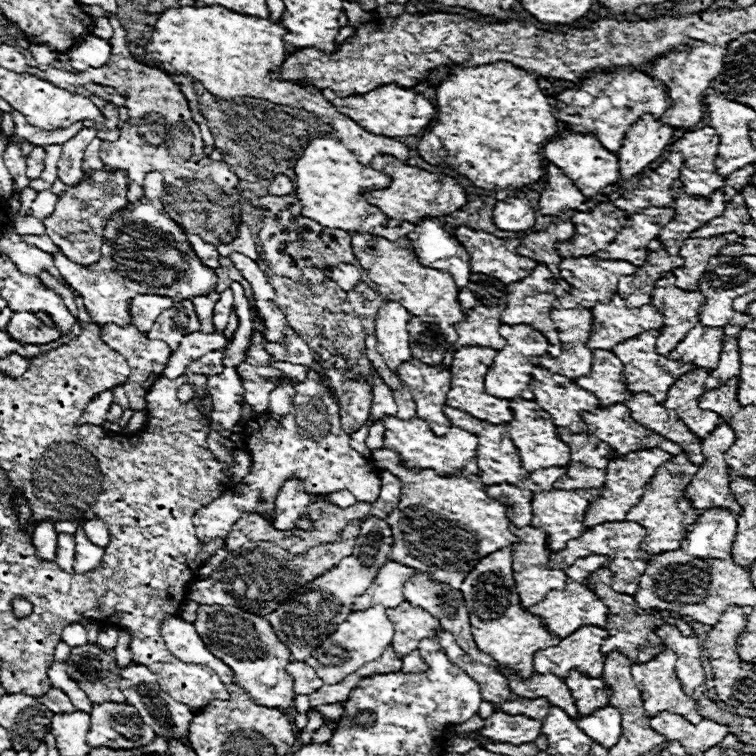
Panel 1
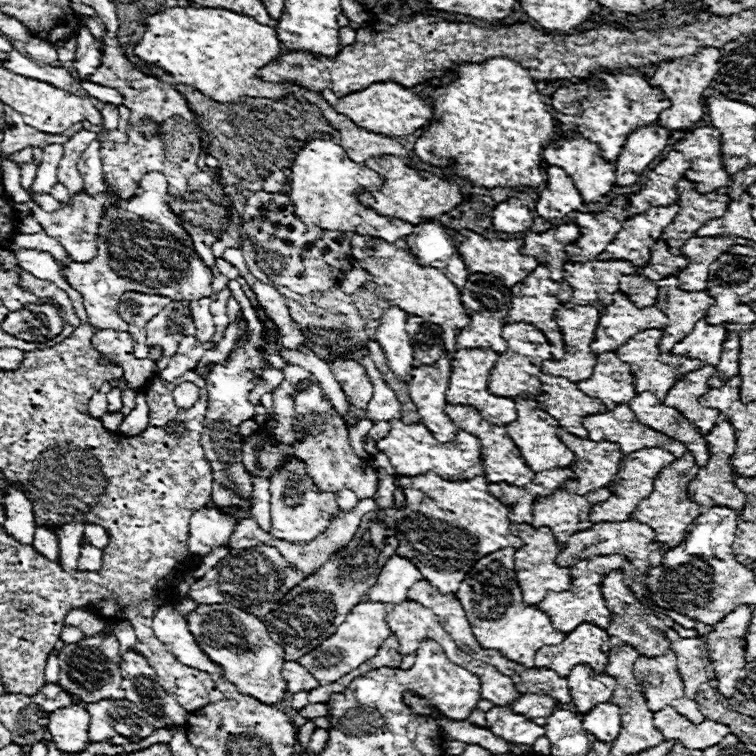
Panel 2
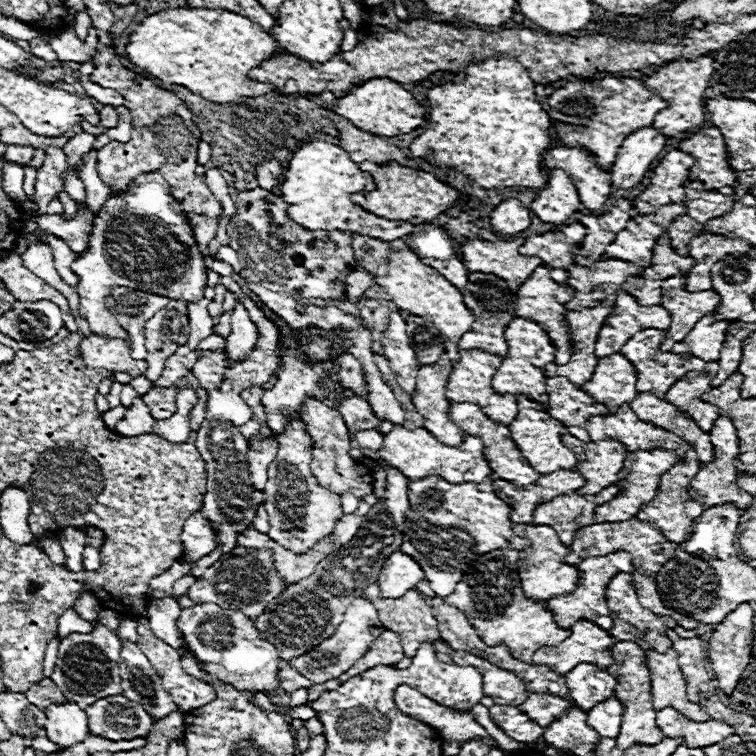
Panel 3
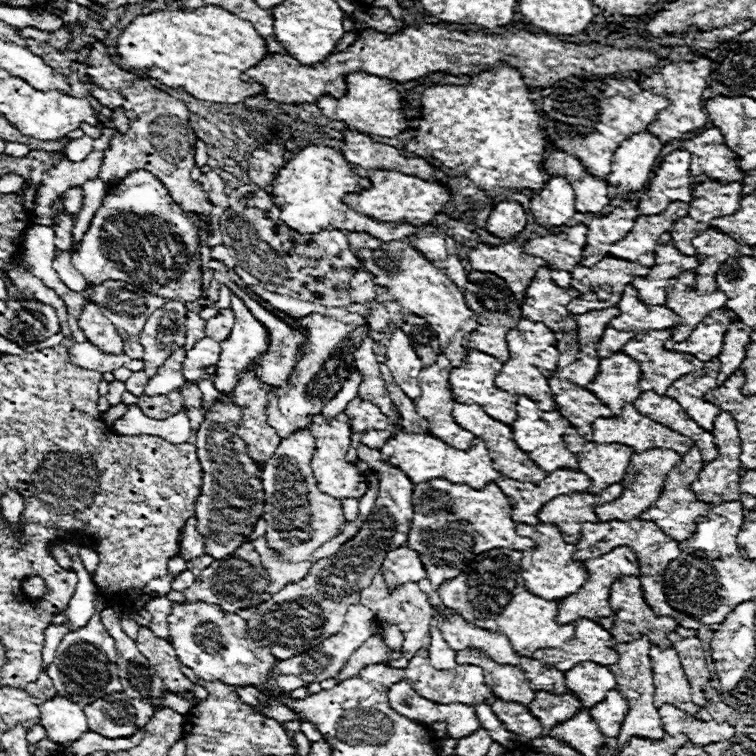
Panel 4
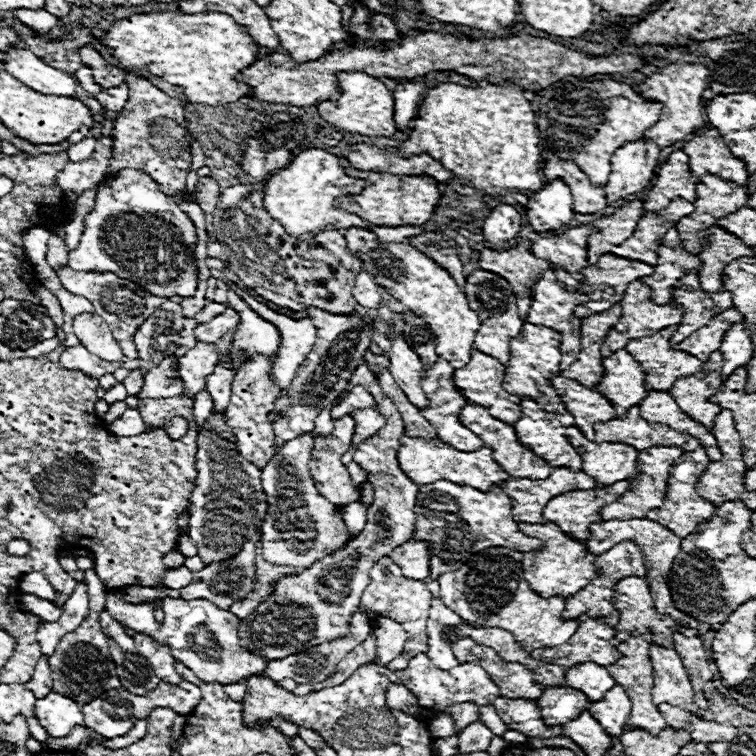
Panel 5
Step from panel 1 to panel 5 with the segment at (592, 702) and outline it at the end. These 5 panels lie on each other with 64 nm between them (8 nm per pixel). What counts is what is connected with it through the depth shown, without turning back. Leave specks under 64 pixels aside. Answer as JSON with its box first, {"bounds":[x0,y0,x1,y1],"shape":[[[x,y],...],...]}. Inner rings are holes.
{"bounds":[566,662,616,702],"shape":[[[594,662],[576,664],[566,670],[566,686],[580,690],[588,696],[588,702],[596,702],[604,698],[604,692],[612,688],[616,682],[610,672]]]}

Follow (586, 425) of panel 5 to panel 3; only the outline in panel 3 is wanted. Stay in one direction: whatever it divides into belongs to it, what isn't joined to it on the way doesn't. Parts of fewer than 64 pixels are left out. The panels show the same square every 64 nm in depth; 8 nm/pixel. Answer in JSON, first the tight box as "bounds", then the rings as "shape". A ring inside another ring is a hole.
{"bounds":[544,376,608,428],"shape":[[[554,376],[544,380],[548,384],[548,412],[552,417],[562,421],[567,427],[585,428],[585,423],[592,416],[608,414],[608,408],[582,392],[568,378]]]}

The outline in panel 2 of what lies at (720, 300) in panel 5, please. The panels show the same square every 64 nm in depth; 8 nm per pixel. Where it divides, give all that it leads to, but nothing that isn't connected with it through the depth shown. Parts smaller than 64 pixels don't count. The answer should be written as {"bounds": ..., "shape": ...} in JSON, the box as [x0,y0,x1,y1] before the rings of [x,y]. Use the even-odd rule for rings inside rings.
{"bounds":[656,288,714,352],"shape":[[[658,288],[656,306],[668,316],[668,328],[660,338],[660,352],[670,352],[694,324],[706,316],[708,306],[714,300],[706,292],[684,292],[680,288]]]}

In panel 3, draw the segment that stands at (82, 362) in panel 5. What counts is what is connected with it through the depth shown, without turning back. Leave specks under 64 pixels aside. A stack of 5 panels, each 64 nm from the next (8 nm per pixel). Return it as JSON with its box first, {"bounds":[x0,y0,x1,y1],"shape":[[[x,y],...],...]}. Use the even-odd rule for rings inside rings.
{"bounds":[80,336,148,378],"shape":[[[88,336],[80,346],[82,358],[86,366],[120,370],[128,372],[132,378],[144,376],[148,370],[146,360],[134,360],[130,356],[130,346],[124,338],[104,338],[104,336]]]}

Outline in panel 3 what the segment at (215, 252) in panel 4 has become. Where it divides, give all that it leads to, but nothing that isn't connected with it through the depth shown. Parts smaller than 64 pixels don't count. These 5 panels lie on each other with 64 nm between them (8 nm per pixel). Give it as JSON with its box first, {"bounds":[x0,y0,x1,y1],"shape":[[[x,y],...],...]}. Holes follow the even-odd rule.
{"bounds":[214,246,242,272],"shape":[[[222,246],[214,258],[228,262],[236,272],[240,272],[240,270],[242,270],[242,264],[240,264],[240,258],[238,258],[238,252],[236,252],[236,250],[232,250],[230,246]]]}

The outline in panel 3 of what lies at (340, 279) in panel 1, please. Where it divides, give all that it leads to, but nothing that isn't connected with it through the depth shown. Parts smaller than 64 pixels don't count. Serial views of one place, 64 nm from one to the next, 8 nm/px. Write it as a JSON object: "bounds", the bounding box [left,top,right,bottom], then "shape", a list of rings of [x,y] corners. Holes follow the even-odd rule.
{"bounds":[344,270,374,298],"shape":[[[356,270],[356,272],[350,272],[348,280],[344,280],[344,282],[346,282],[346,296],[348,298],[360,298],[372,286],[374,278],[366,270]]]}

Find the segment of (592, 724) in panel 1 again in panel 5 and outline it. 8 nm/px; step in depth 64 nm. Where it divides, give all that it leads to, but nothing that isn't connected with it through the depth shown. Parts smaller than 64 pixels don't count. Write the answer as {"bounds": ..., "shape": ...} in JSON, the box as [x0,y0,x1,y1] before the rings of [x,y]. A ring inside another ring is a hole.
{"bounds":[588,684,632,736],"shape":[[[616,684],[612,690],[608,690],[604,694],[604,698],[600,702],[594,702],[588,710],[592,712],[592,716],[596,716],[596,720],[600,720],[602,728],[610,736],[620,736],[622,728],[626,726],[626,720],[630,716],[630,708],[632,708],[632,702],[630,702],[626,690]]]}

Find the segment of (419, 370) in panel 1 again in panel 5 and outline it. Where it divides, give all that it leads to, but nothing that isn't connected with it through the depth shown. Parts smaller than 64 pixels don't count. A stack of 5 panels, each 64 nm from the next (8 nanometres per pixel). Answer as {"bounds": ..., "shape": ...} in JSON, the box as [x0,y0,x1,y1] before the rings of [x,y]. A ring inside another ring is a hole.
{"bounds":[420,358,484,452],"shape":[[[438,358],[438,362],[432,364],[432,366],[426,370],[422,388],[424,388],[424,394],[428,396],[428,402],[430,402],[430,404],[428,404],[428,408],[420,408],[420,414],[436,428],[436,434],[438,434],[440,440],[444,440],[444,444],[452,444],[452,448],[464,448],[464,452],[472,452],[472,448],[484,446],[484,442],[482,442],[474,432],[470,432],[468,428],[464,428],[464,426],[460,424],[458,412],[460,412],[460,408],[462,408],[464,404],[468,404],[468,402],[466,402],[464,396],[456,390],[456,386],[452,384],[452,378],[444,378],[444,368],[446,368],[446,366],[450,368],[448,360]]]}

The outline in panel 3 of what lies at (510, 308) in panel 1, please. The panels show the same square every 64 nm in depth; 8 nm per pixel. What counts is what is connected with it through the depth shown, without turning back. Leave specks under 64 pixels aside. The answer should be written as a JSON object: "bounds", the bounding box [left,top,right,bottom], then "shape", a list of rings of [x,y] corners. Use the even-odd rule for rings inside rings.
{"bounds":[514,266,570,352],"shape":[[[544,266],[536,268],[536,272],[520,286],[520,292],[516,292],[514,316],[538,322],[548,332],[552,344],[558,350],[570,352],[568,326],[564,322],[566,308],[554,296],[554,294],[560,294],[560,292],[554,292],[556,288],[560,290],[564,286],[550,280],[548,270]]]}

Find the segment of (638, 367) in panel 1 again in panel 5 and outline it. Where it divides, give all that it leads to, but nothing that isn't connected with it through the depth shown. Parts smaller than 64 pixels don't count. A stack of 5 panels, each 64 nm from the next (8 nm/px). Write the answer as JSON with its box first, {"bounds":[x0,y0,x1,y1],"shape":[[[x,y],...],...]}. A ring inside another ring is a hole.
{"bounds":[626,325,702,392],"shape":[[[672,325],[668,328],[664,328],[652,334],[652,336],[644,336],[644,340],[630,340],[626,344],[626,352],[632,354],[636,360],[640,360],[640,366],[644,368],[644,374],[646,374],[646,380],[644,380],[644,386],[648,390],[658,390],[658,392],[666,392],[672,388],[672,384],[680,378],[686,378],[686,376],[692,376],[696,372],[702,370],[702,362],[696,360],[694,356],[688,356],[686,352],[680,352],[680,350],[674,350],[670,348],[670,338],[673,333],[678,329],[678,325]]]}

